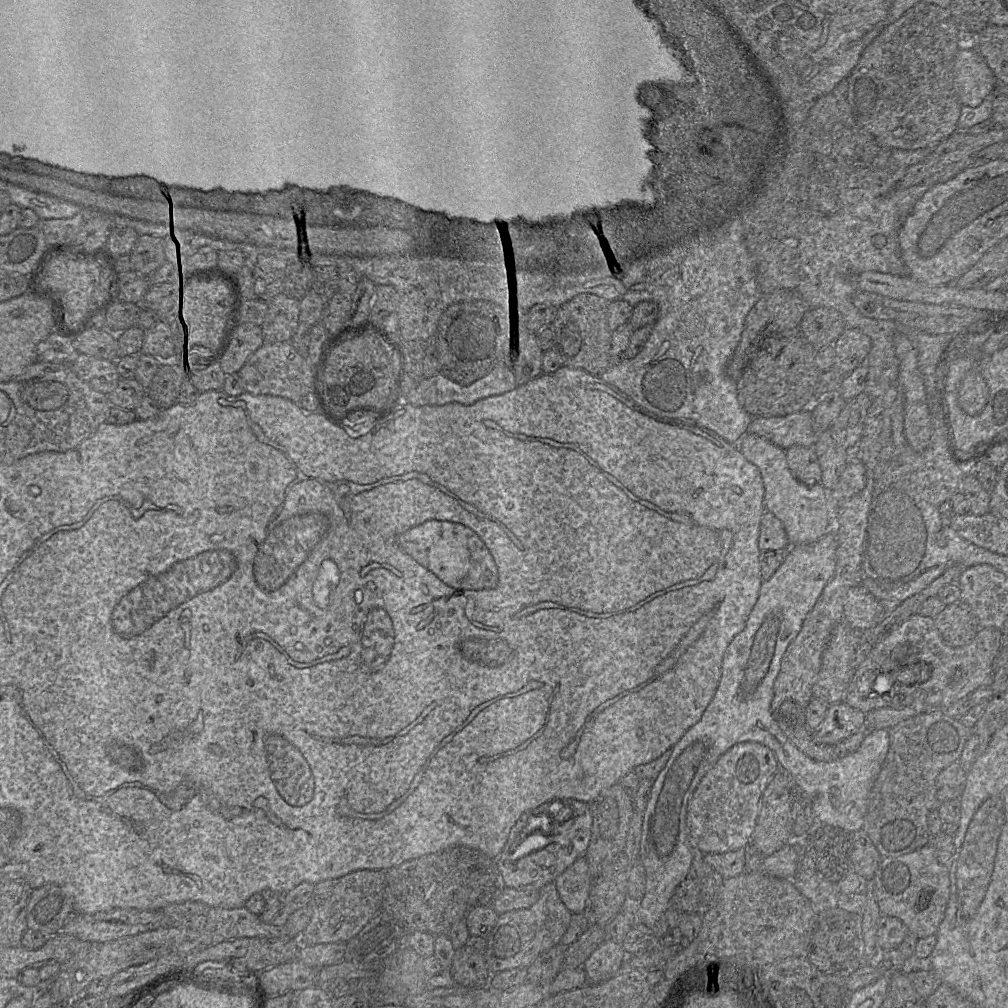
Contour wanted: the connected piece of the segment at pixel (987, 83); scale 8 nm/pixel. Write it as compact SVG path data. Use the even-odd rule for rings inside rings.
M959 49L953 62L953 85L961 105L979 106L998 82L977 49Z

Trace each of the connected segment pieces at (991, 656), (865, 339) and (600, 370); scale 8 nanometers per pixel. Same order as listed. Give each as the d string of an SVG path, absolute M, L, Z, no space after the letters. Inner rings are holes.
M916 613L873 646L866 659L857 667L843 702L868 713L881 708L901 709L920 698L923 700L924 712L945 710L979 687L992 684L993 663L999 653L1001 642L1001 629L988 627L981 628L970 643L951 647L940 636L935 618ZM918 662L925 662L931 668L927 681L902 684L896 680L898 670Z
M855 328L846 329L833 344L835 360L833 368L843 377L864 364L870 349L870 338Z
M582 293L558 308L551 325L555 330L555 348L564 366L583 369L600 377L610 366L611 333L607 322L608 301L597 295Z

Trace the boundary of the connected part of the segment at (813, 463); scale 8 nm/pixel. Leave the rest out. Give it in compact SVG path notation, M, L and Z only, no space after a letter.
M792 446L786 451L786 460L795 478L805 485L821 483L822 471L813 447Z

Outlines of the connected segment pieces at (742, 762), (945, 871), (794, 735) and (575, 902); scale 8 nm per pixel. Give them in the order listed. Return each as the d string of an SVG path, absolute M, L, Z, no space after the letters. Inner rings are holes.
M757 742L738 743L718 759L702 778L687 807L686 822L698 853L721 854L750 843L763 792L778 770L774 753Z
M930 842L908 854L882 858L873 877L873 889L882 916L898 918L917 939L936 935L949 900L949 868L938 861Z
M786 700L779 707L776 722L785 736L811 759L832 762L839 758L835 745L818 744L813 740L813 731L806 722L806 707Z
M585 856L579 857L554 883L559 896L572 914L583 914L593 878Z

